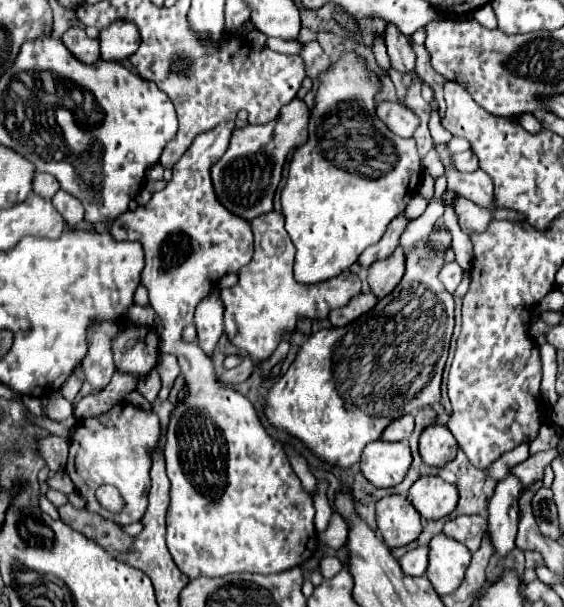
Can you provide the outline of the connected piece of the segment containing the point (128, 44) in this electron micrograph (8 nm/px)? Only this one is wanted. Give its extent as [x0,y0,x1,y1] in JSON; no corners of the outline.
[99,20,139,62]

